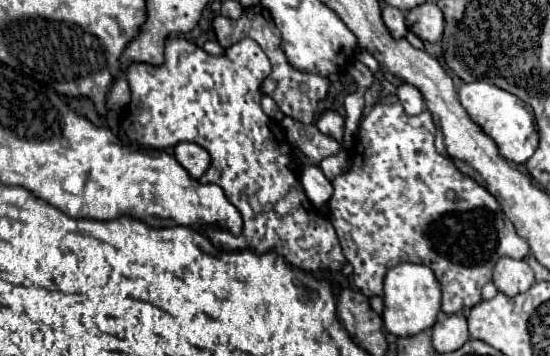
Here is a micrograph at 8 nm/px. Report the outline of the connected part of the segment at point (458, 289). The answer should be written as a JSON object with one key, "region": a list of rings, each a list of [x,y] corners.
{"region":[[[390,94],[382,98],[360,122],[356,152],[362,164],[334,178],[334,194],[328,202],[328,210],[344,256],[354,266],[354,282],[364,296],[384,298],[384,276],[390,268],[402,262],[422,262],[430,266],[440,280],[442,310],[456,314],[482,300],[482,288],[492,280],[492,268],[498,258],[526,258],[530,244],[516,232],[500,202],[474,178],[462,174],[452,158],[436,150],[434,134],[436,126],[430,110],[410,116],[402,110],[398,96]]]}

